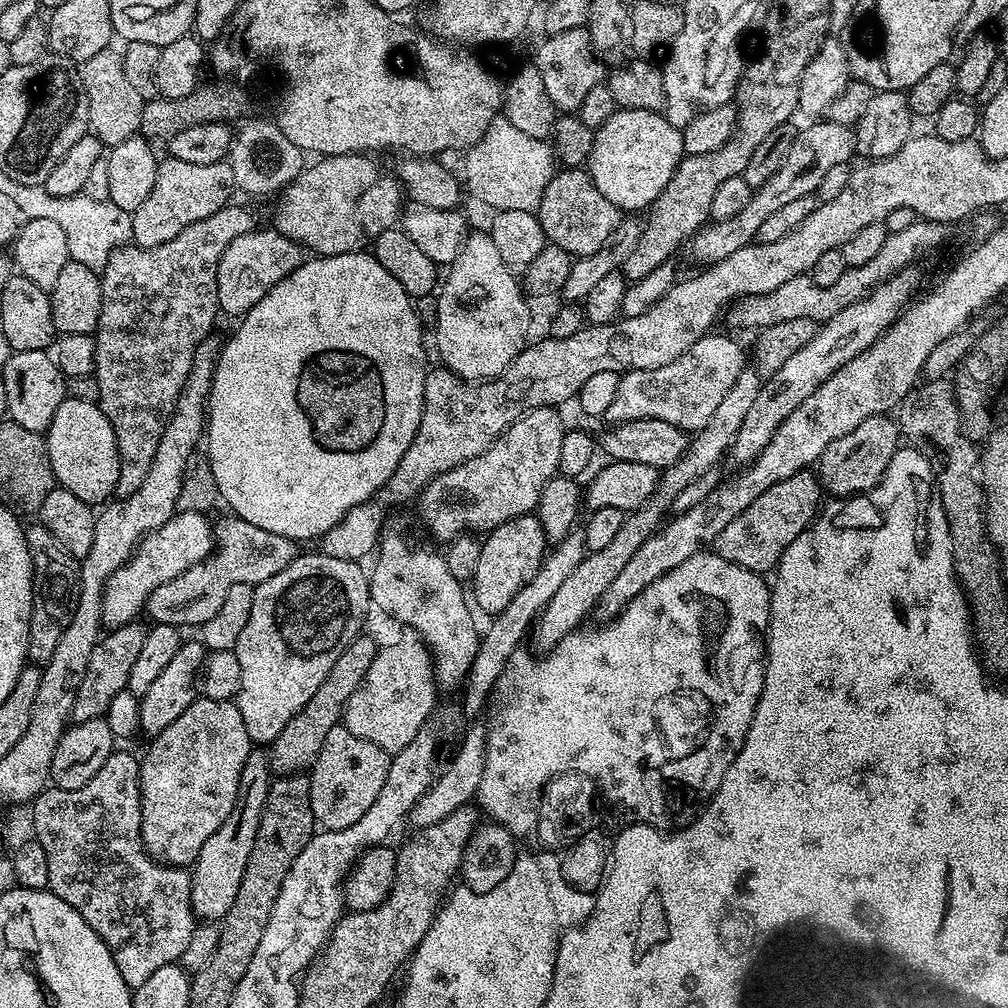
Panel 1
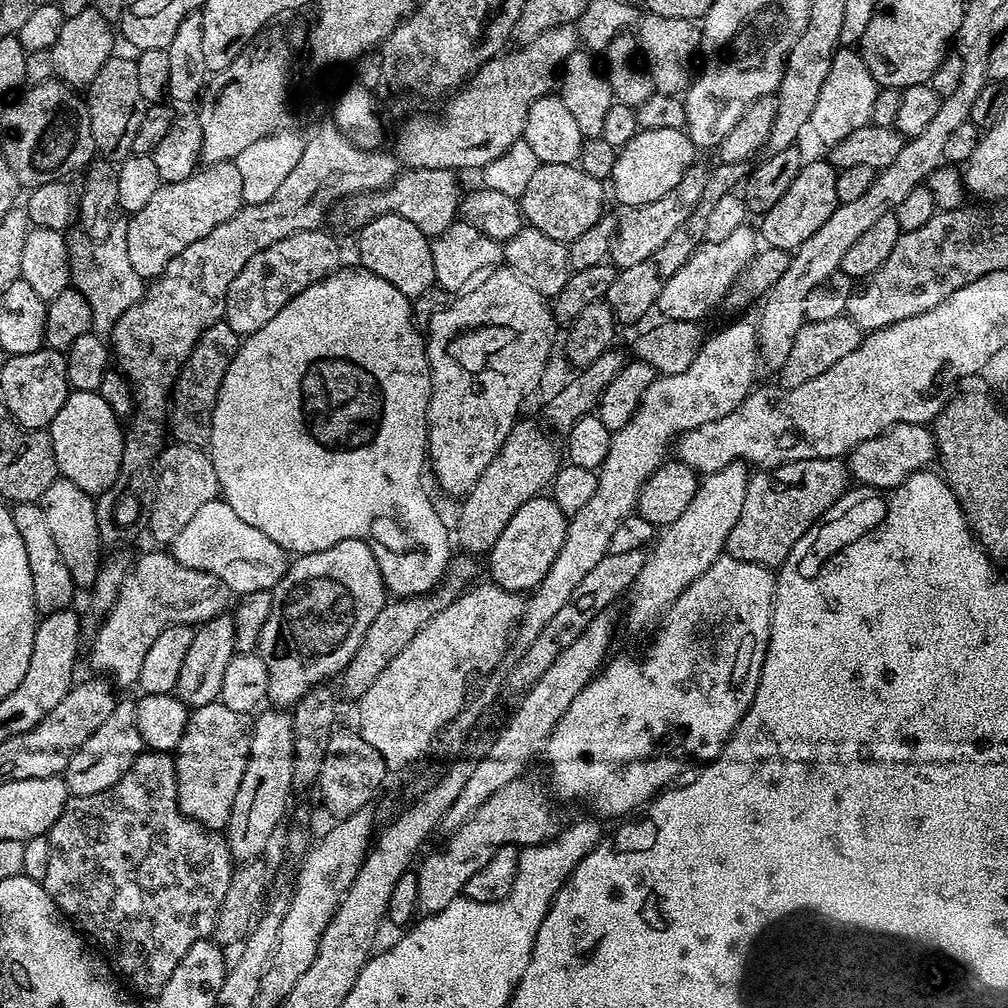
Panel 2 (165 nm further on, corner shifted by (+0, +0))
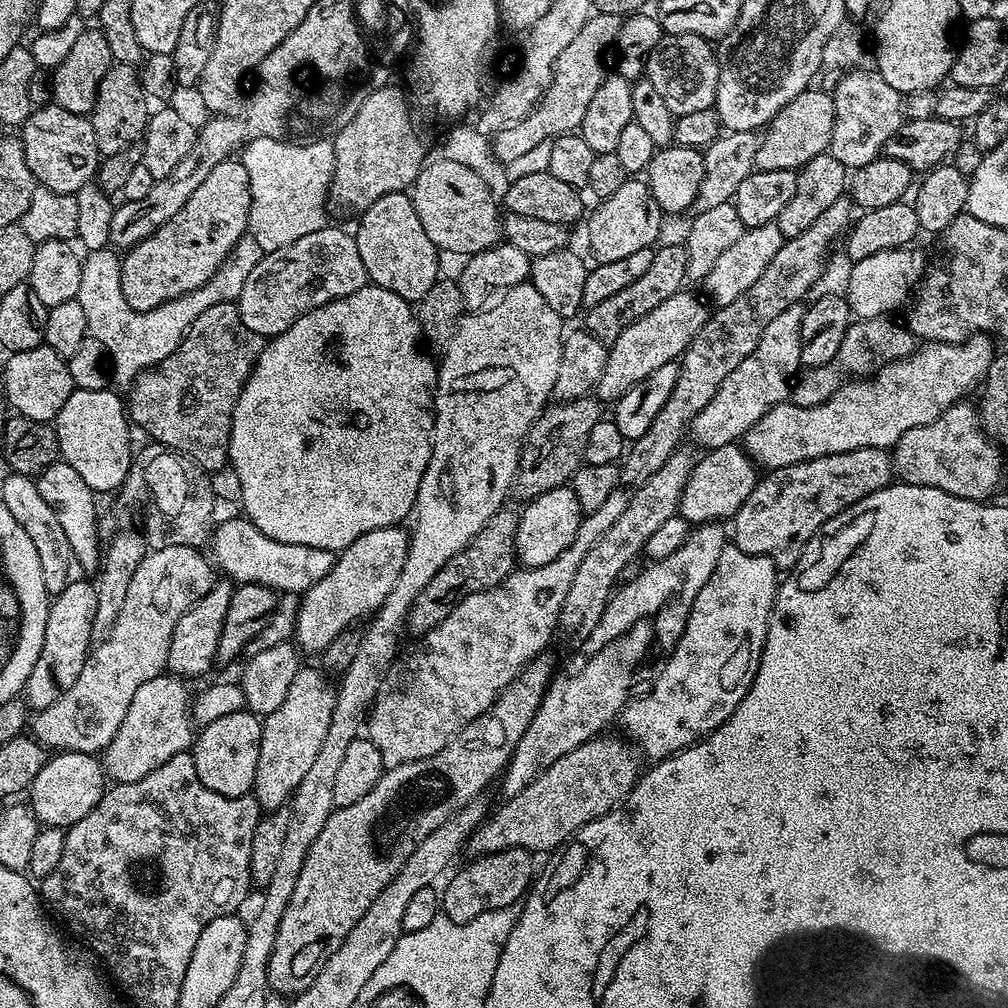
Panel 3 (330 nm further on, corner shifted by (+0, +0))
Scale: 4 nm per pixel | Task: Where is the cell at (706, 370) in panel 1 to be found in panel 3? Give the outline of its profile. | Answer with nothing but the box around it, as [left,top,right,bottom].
[690,304,805,450]

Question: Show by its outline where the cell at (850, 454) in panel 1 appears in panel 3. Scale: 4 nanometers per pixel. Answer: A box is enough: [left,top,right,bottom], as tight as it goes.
[890,402,1004,502]

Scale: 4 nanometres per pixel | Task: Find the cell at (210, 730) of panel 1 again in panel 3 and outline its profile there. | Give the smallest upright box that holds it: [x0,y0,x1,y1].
[190,711,262,798]

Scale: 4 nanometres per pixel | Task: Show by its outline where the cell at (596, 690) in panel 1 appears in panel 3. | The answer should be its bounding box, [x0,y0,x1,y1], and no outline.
[622,546,778,762]

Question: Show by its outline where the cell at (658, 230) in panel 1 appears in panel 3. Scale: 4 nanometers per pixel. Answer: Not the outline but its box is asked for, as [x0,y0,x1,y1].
[583,243,688,346]

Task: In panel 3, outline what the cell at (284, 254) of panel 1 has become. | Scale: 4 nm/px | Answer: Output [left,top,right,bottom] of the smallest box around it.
[234,226,367,338]

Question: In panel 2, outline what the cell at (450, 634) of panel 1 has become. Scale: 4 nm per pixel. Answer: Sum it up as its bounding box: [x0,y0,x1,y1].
[207,266,454,597]

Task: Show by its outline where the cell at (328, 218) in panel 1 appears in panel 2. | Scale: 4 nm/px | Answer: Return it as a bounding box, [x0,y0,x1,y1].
[338,168,462,238]

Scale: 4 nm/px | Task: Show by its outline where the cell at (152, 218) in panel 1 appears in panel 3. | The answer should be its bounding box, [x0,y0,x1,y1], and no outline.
[120,158,250,312]

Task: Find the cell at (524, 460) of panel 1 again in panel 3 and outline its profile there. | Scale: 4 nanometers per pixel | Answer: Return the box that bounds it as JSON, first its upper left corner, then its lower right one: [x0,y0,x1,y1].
[595,291,710,402]

